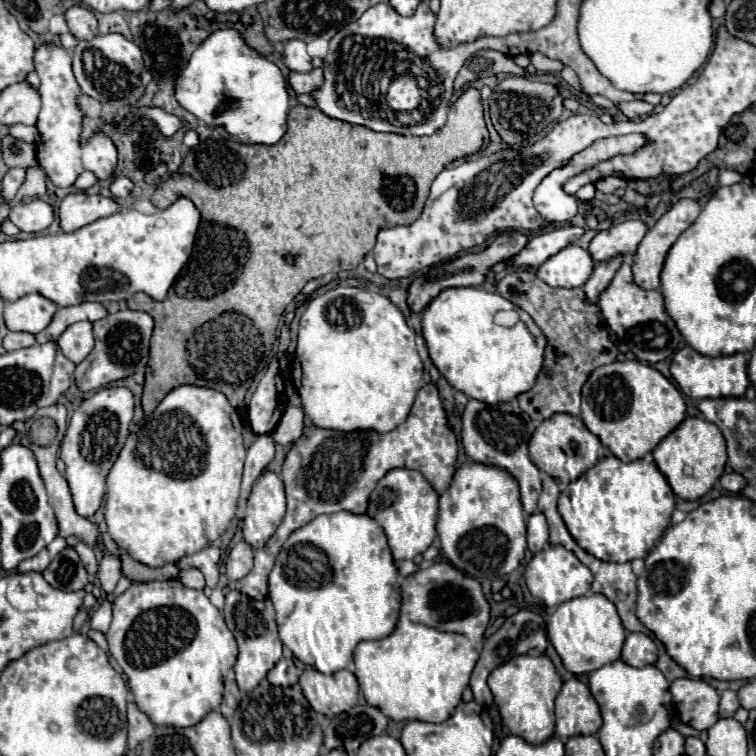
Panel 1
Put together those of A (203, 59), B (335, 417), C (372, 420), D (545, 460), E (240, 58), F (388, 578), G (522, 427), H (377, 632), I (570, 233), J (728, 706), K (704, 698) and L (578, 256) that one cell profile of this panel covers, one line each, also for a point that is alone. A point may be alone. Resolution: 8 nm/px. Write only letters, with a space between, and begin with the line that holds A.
A E
B C
D
F H
G
I
J
K
L

